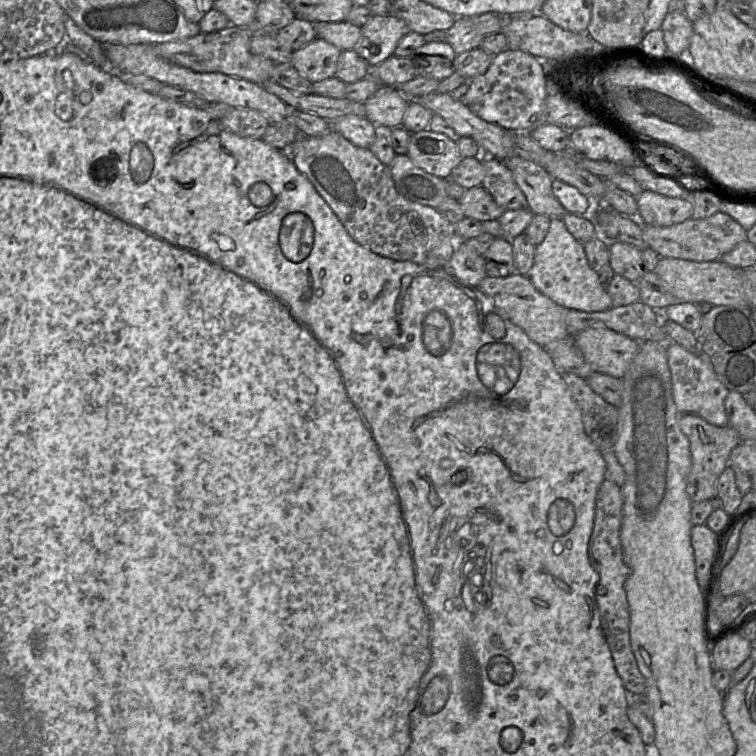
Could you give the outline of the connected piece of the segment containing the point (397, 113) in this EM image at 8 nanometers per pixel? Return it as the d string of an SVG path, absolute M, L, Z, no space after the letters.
M379 86L377 91L365 102L366 116L380 131L389 131L395 127L402 127L403 118L411 99L405 97L399 89L389 86Z

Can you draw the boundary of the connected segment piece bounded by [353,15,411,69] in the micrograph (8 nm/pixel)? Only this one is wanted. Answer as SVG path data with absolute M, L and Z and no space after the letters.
M374 16L361 27L361 36L353 50L372 69L394 55L398 42L410 32L400 18Z

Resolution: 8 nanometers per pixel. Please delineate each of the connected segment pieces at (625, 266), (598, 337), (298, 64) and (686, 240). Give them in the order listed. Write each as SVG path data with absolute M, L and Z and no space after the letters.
M609 242L610 265L619 274L633 283L637 283L646 272L642 252L625 242Z
M589 328L571 336L593 371L615 378L624 377L640 348L637 340L611 329Z
M321 38L292 53L291 64L311 83L335 77L341 50Z
M718 211L707 218L689 218L671 226L643 225L643 238L660 257L705 262L719 260L723 254L746 240L747 230L728 214Z

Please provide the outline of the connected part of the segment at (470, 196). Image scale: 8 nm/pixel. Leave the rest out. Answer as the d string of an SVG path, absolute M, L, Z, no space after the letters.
M483 186L466 189L458 201L466 217L479 221L499 219L505 211Z

